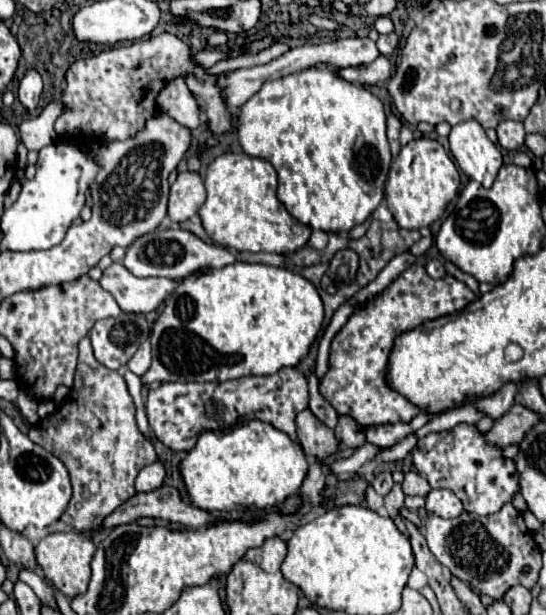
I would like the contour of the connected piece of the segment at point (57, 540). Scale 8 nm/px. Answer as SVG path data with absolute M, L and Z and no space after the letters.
M65 531L65 533L51 533L39 541L35 547L37 563L41 565L47 579L55 583L55 587L65 593L69 599L73 599L79 593L85 593L91 577L91 559L95 553L95 545L87 535L81 535L77 531Z

